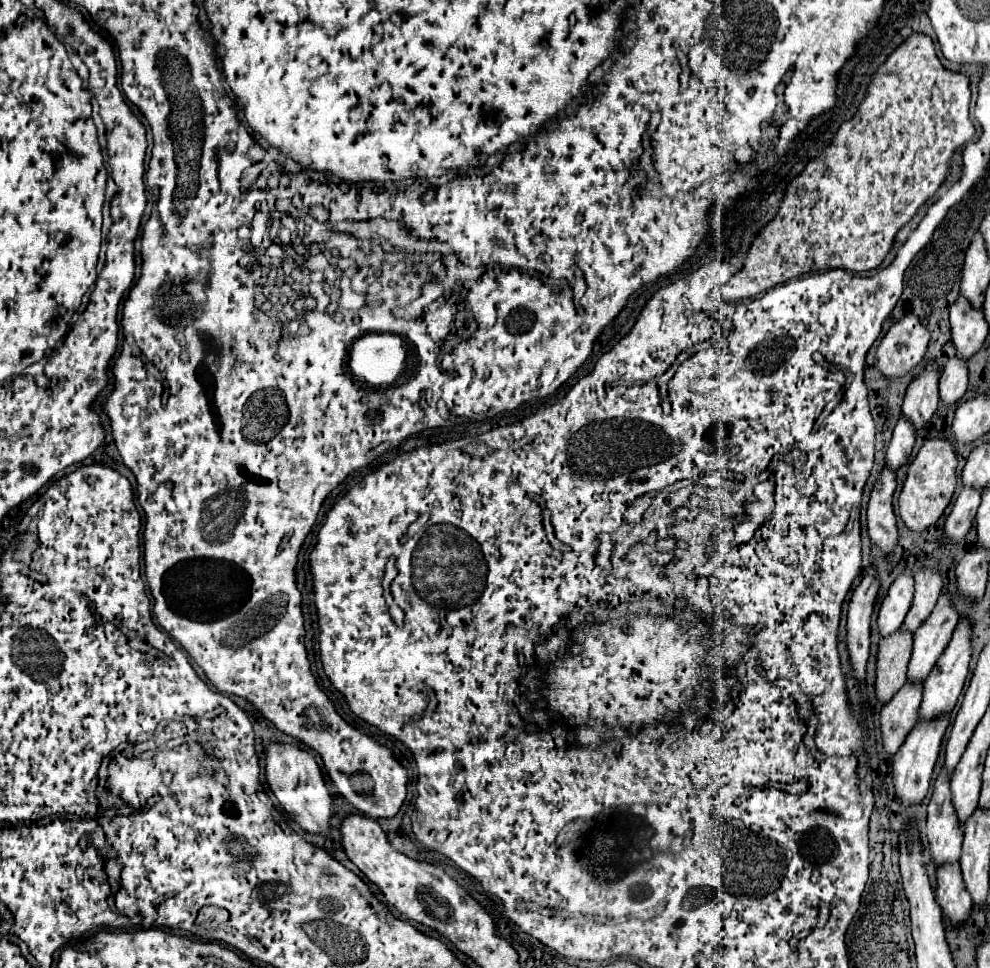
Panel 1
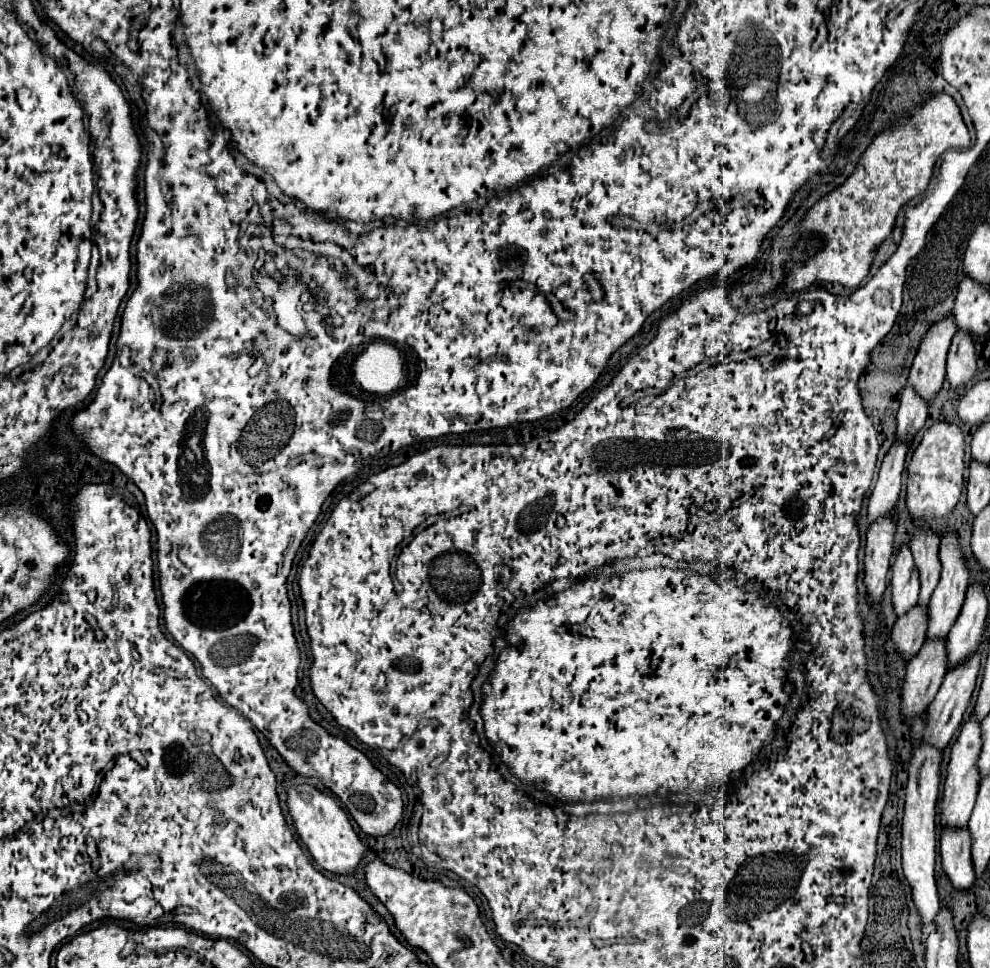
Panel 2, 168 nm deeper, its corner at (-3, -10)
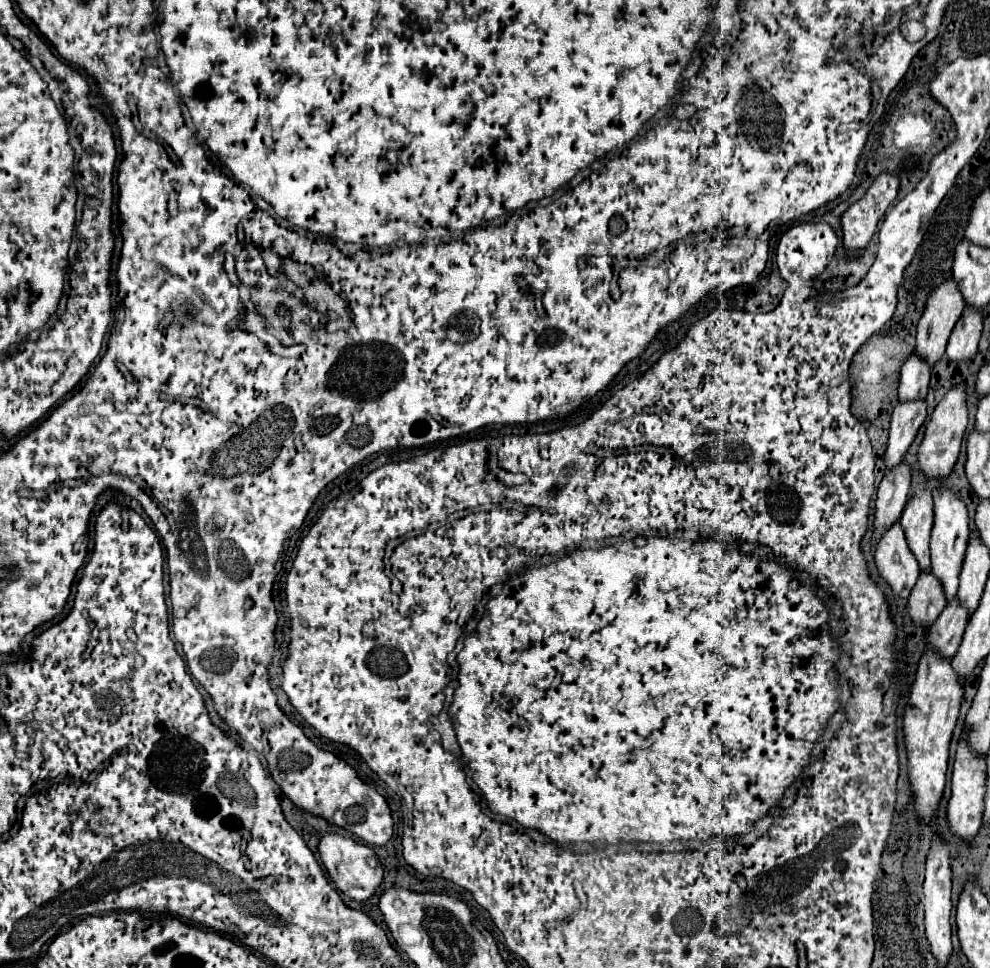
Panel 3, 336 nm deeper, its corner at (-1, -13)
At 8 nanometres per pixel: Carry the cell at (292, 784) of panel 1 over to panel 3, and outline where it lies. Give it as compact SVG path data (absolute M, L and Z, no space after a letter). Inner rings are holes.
M323 834L319 838L317 850L321 854L321 862L323 862L329 878L333 880L333 884L345 896L349 896L353 900L367 900L383 880L383 866L379 862L377 854L373 852L373 848L367 846L367 844L359 844L359 842L355 842L353 838L347 838L347 836Z

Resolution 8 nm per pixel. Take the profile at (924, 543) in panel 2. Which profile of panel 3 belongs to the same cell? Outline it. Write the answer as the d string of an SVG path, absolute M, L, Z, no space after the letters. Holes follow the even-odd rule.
M919 492L911 498L903 510L901 526L905 530L907 544L915 554L923 572L931 570L929 562L929 534L933 528L933 500L929 492Z

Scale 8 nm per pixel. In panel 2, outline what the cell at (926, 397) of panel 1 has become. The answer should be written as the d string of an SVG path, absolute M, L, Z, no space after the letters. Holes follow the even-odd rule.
M951 313L945 319L933 323L921 339L919 351L915 355L915 361L909 373L909 383L927 401L931 401L943 385L947 351L955 331L957 331L957 325L953 323L953 313Z

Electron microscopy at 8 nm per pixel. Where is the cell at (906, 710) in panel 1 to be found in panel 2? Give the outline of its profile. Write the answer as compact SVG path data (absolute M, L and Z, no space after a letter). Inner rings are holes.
M927 643L913 661L907 663L907 679L903 687L903 715L911 721L933 701L945 677L945 645Z

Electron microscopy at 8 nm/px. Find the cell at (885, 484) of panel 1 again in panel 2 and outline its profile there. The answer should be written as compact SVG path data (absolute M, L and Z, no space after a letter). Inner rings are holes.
M895 439L891 449L887 451L879 469L877 485L869 499L869 523L895 509L901 491L901 475L905 469L907 451L909 451L909 441L899 441L899 439Z

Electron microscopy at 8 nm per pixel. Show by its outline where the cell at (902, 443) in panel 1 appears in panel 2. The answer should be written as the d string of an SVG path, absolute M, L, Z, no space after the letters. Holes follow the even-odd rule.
M907 383L905 389L901 391L901 407L897 413L897 437L899 439L911 441L915 437L915 433L925 425L927 407L929 407L929 401L919 399L919 395Z

